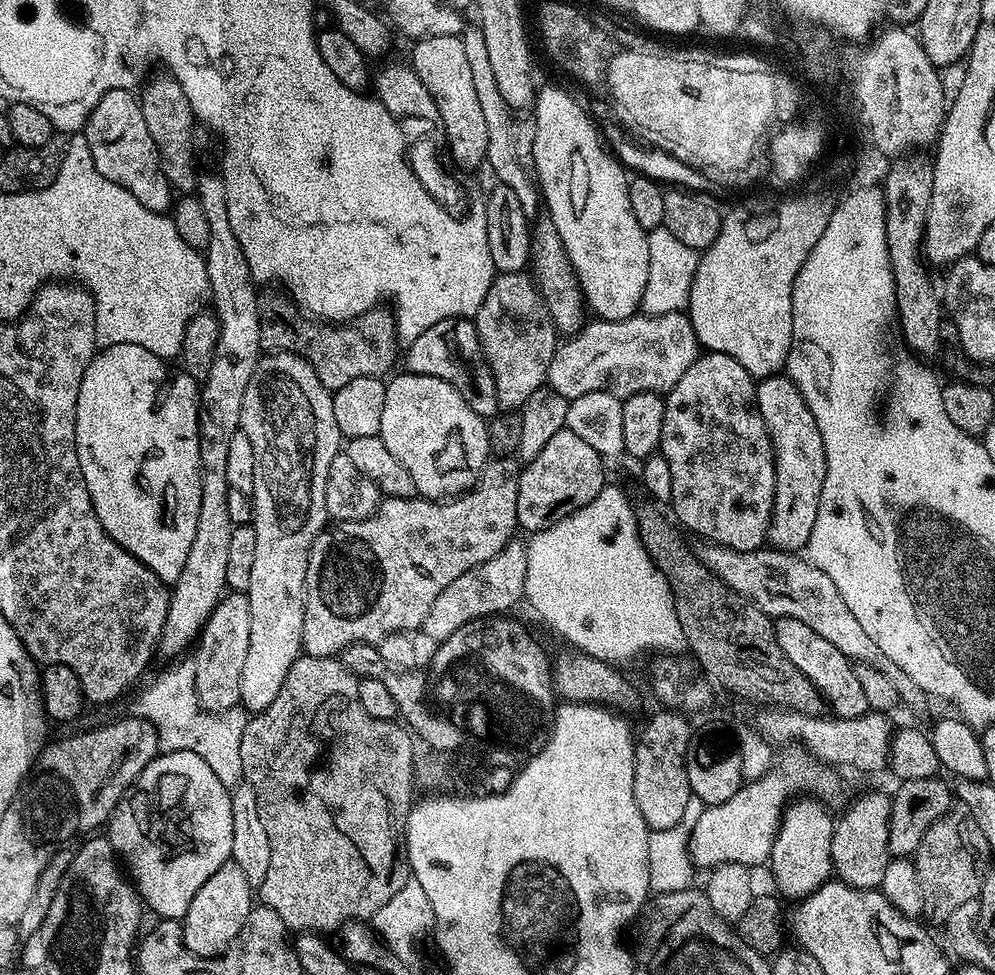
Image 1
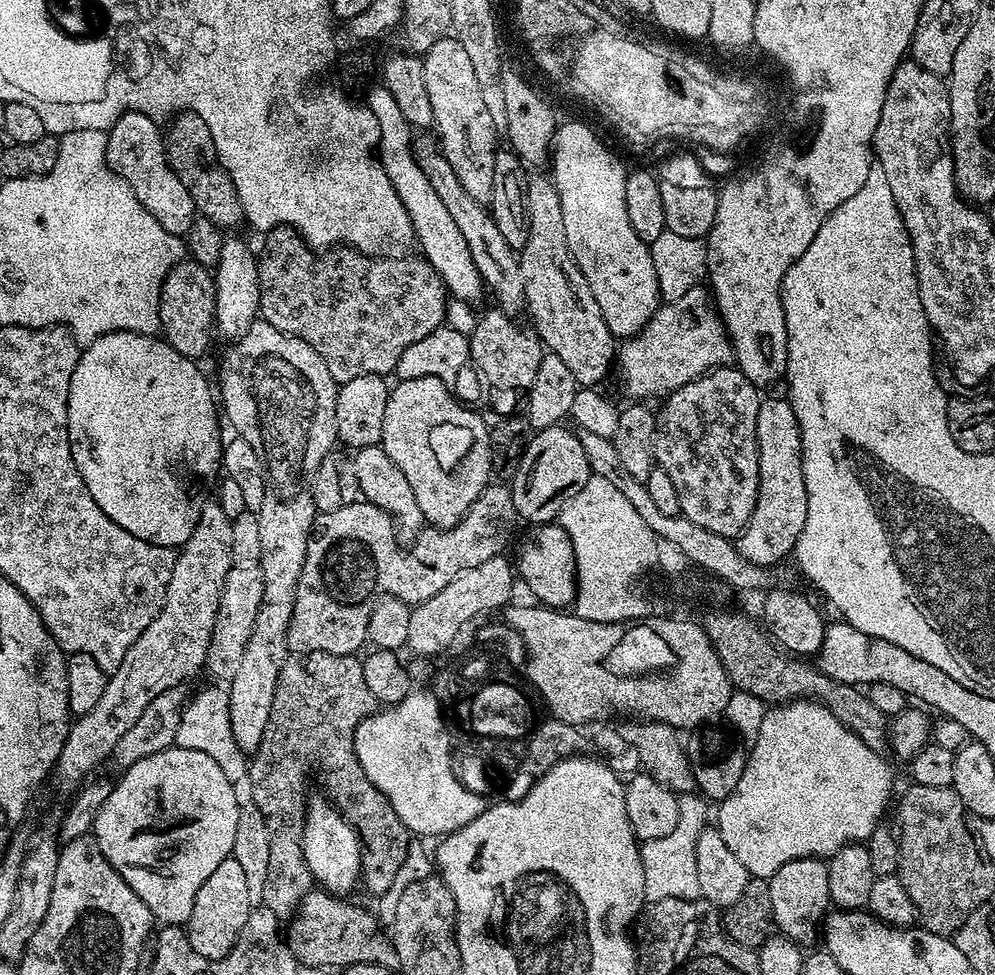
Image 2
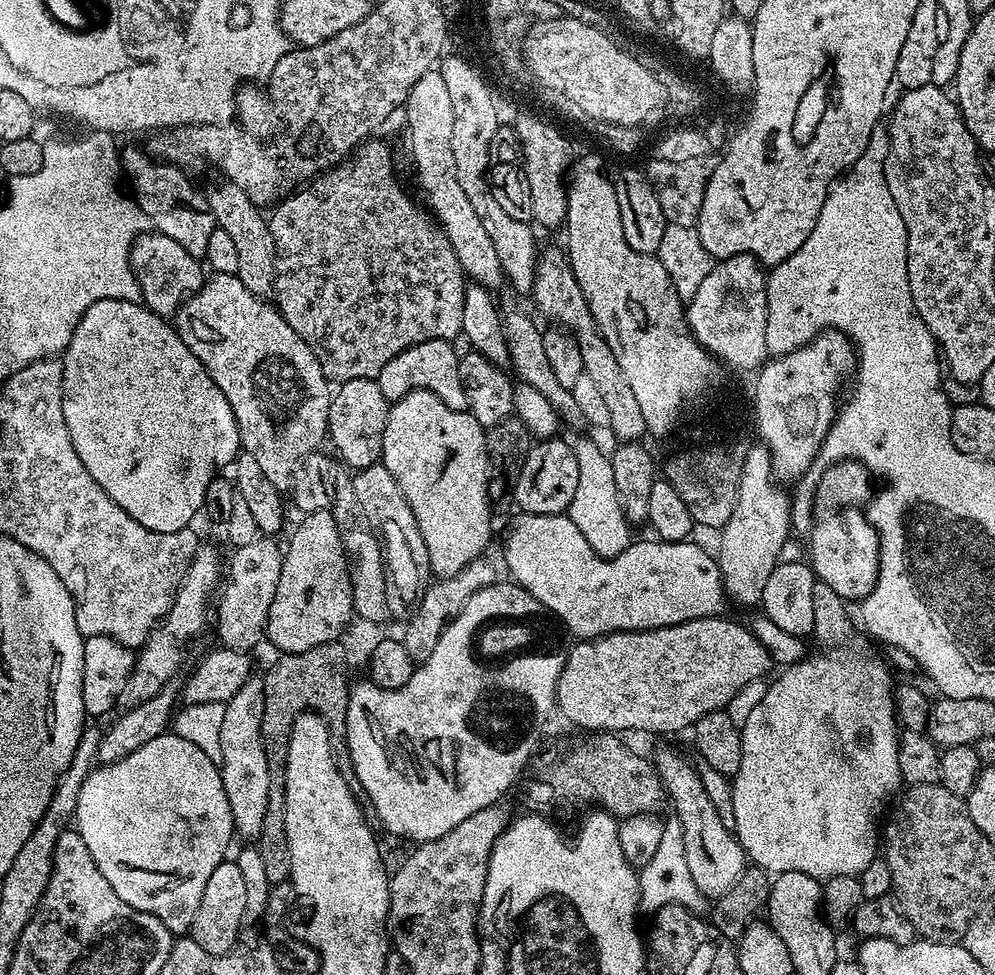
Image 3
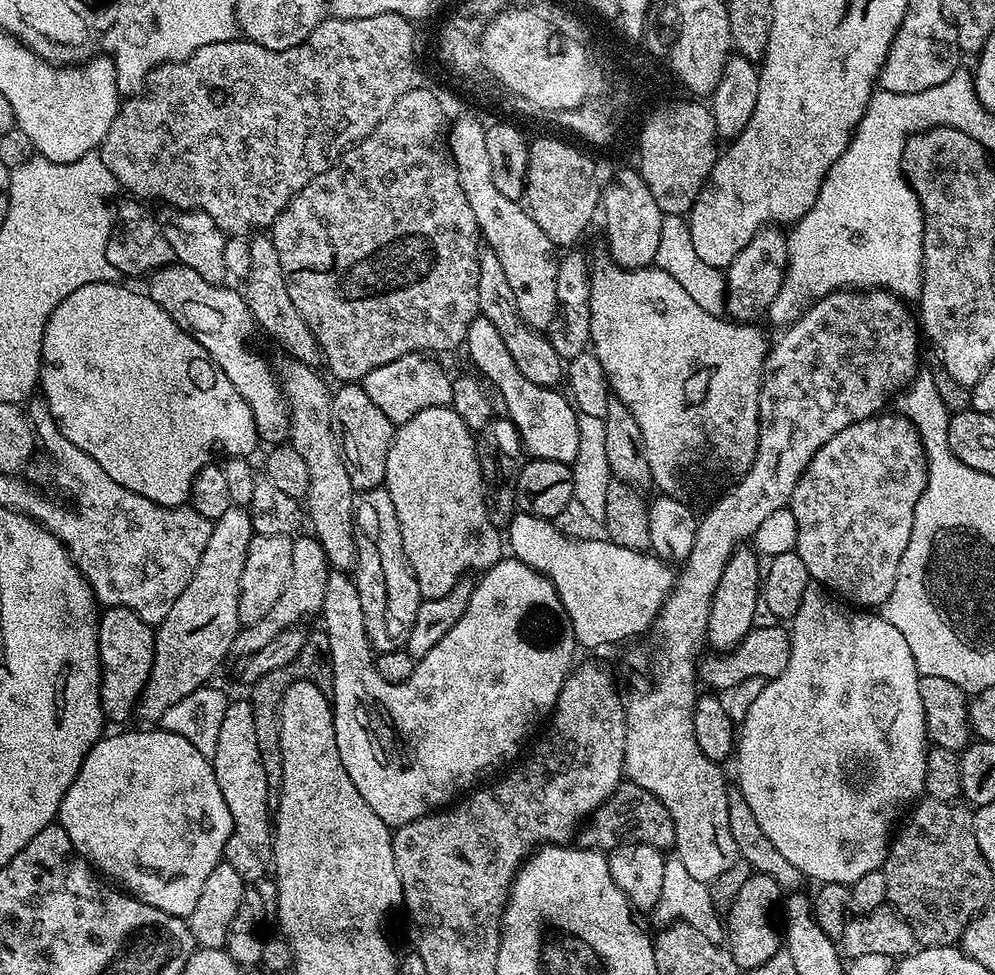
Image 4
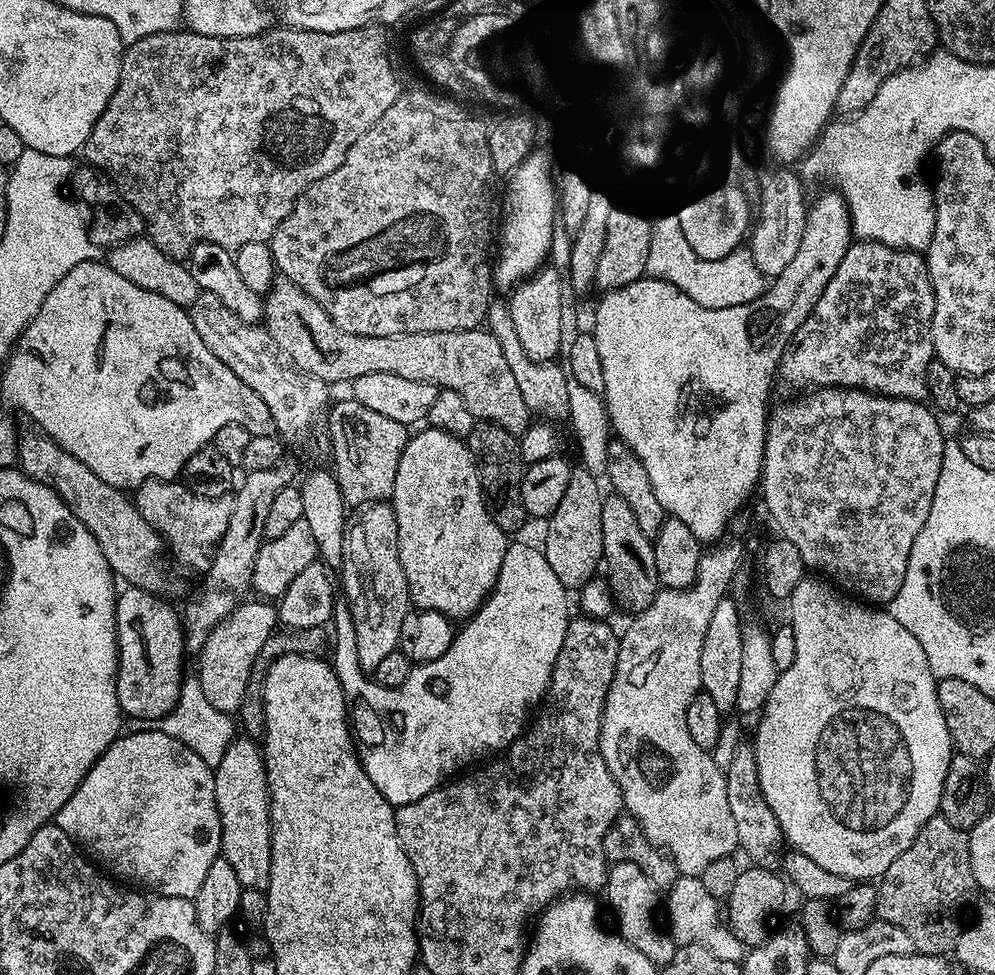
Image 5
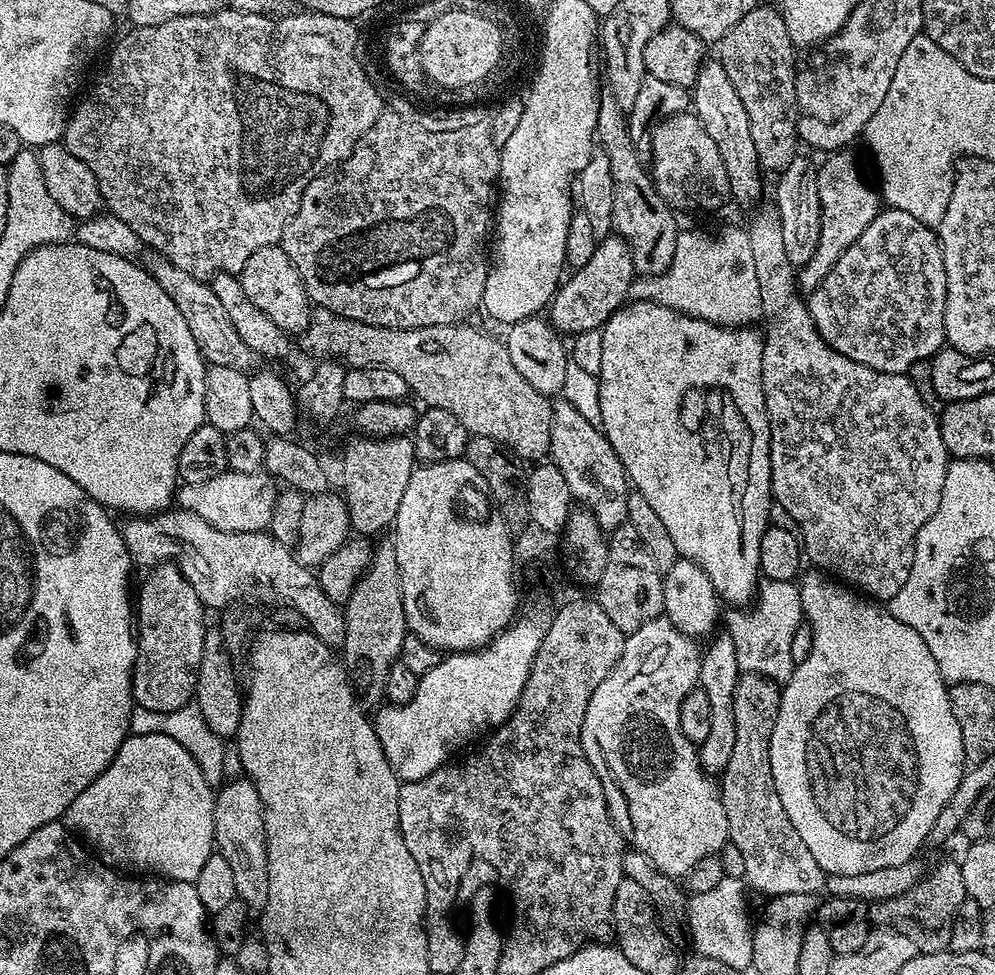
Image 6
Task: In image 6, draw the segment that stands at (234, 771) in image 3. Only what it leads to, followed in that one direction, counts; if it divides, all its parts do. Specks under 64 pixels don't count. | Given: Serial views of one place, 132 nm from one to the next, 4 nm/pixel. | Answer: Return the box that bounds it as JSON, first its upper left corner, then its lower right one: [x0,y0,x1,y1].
[214,778,270,910]

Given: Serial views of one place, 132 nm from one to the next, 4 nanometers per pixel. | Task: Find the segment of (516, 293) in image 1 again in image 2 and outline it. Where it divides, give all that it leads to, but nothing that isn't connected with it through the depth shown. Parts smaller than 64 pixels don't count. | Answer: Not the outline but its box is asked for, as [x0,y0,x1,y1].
[468,306,545,417]

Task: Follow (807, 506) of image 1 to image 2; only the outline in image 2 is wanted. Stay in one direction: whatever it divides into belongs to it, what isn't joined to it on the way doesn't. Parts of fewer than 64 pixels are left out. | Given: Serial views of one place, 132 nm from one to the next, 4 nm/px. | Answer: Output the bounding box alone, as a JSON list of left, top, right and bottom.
[738,399,806,566]

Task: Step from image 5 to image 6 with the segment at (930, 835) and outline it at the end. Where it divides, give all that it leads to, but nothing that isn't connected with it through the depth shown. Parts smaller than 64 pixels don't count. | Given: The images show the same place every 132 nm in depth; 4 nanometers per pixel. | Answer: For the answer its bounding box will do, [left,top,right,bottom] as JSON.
[871,859,966,953]

